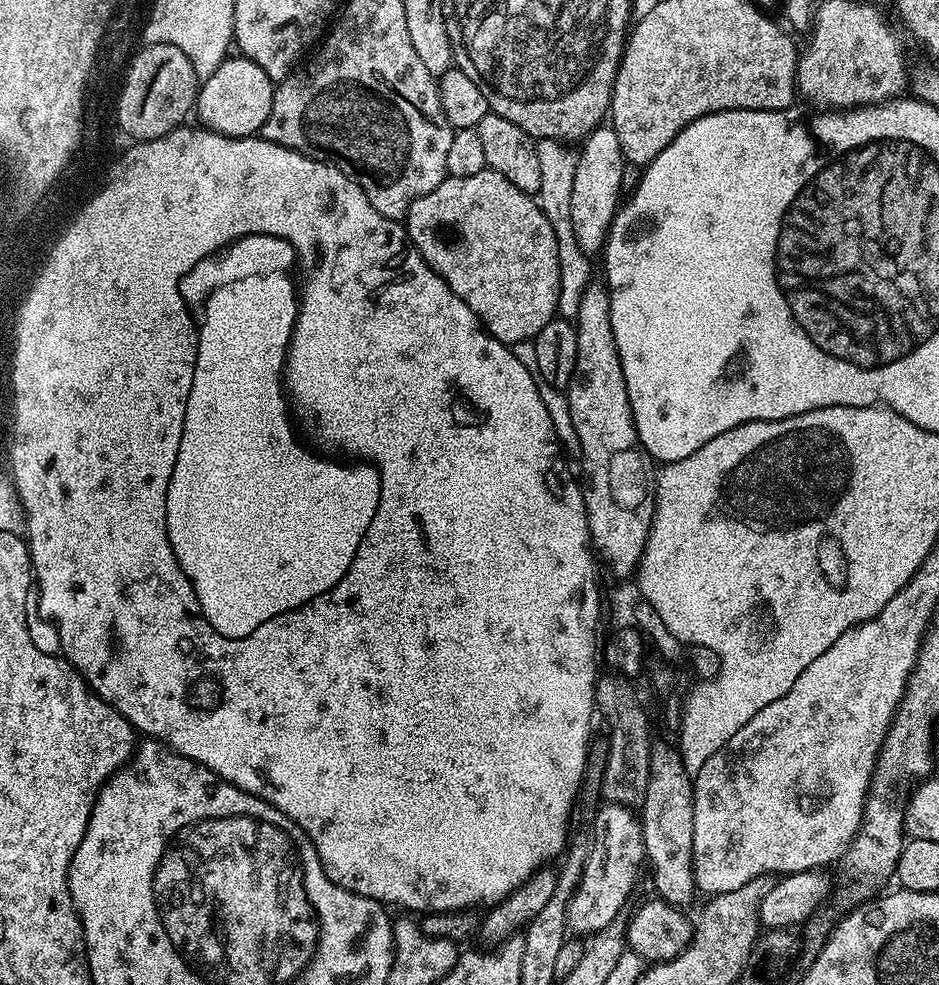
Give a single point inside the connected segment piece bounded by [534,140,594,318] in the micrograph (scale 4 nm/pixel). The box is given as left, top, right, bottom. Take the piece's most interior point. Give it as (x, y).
(556, 162)

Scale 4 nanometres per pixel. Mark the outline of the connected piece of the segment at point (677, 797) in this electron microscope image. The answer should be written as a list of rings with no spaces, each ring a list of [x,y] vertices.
[[[651,747],[648,788],[640,805],[643,844],[648,868],[661,899],[675,908],[684,908],[697,893],[693,878],[694,808],[692,781],[675,748]]]

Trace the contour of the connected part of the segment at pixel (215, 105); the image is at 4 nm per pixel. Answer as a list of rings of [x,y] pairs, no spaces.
[[[236,54],[222,61],[218,66],[218,70],[214,70],[214,74],[210,74],[208,79],[199,85],[194,112],[195,115],[200,115],[199,123],[207,128],[209,132],[222,134],[226,138],[236,136],[252,138],[259,133],[261,126],[270,114],[273,91],[274,81],[268,77],[266,70],[262,70],[262,66],[246,59],[245,56]]]

